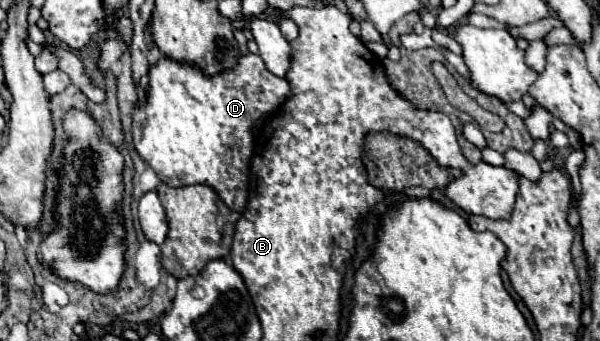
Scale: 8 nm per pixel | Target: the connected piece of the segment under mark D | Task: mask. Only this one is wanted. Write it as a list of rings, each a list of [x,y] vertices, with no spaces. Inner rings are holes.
[[[248,53],[248,55],[240,55],[236,59],[236,65],[228,71],[220,71],[216,75],[204,75],[204,71],[200,71],[196,65],[190,63],[182,63],[182,61],[174,61],[170,57],[162,57],[156,65],[150,67],[148,71],[148,95],[144,99],[140,99],[132,111],[132,139],[134,139],[134,147],[140,153],[140,157],[158,173],[160,181],[164,181],[170,187],[182,187],[182,185],[192,185],[192,183],[202,183],[202,185],[210,185],[218,191],[220,199],[234,211],[244,211],[246,207],[246,199],[248,199],[248,171],[250,171],[250,159],[252,159],[252,151],[254,151],[254,125],[260,117],[264,117],[266,113],[276,111],[284,99],[290,95],[290,85],[286,79],[280,79],[276,75],[272,75],[266,67],[264,61],[260,59],[260,55]]]

